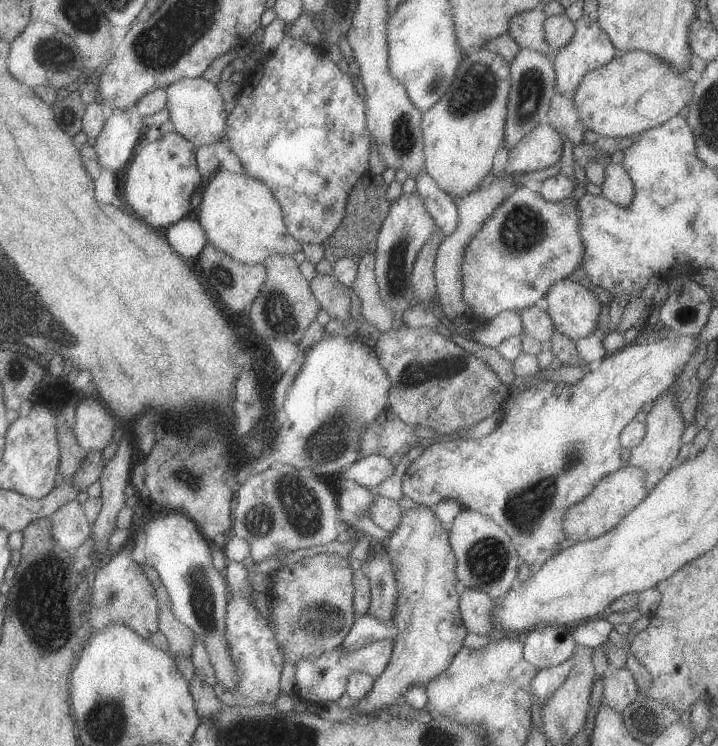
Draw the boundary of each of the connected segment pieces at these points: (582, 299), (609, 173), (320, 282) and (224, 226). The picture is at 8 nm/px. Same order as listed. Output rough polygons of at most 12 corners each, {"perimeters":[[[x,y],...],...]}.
{"perimeters":[[[566,278],[546,292],[556,331],[597,334],[598,296]],[[624,162],[606,166],[601,189],[618,206],[632,202],[636,188]],[[316,274],[310,290],[321,308],[350,322],[350,290],[332,274]],[[221,168],[193,217],[244,264],[293,256],[278,200]]]}

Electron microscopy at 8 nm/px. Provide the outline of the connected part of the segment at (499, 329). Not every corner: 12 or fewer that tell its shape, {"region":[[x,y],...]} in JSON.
{"region":[[502,311],[476,330],[476,341],[497,347],[522,335],[519,311]]}

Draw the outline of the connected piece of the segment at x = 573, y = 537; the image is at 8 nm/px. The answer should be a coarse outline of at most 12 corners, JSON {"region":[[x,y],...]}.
{"region":[[642,468],[604,476],[564,514],[570,544],[608,534],[648,496]]}

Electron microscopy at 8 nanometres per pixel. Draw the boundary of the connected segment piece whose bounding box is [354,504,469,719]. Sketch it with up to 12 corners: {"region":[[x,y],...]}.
{"region":[[430,506],[404,510],[394,650],[357,718],[426,688],[464,647],[456,557]]}

